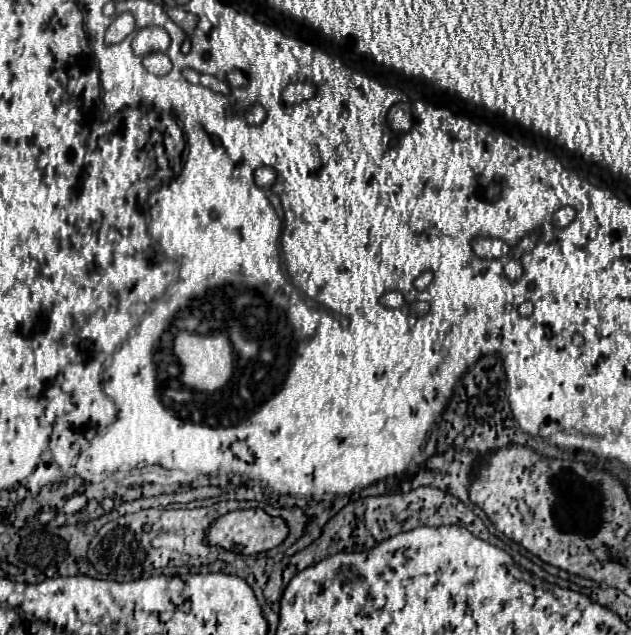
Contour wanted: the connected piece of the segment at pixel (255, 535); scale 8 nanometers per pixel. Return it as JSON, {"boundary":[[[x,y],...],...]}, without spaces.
{"boundary":[[[235,510],[211,524],[207,530],[207,544],[219,546],[235,554],[259,554],[279,546],[287,536],[287,526],[281,518],[271,518],[263,510]]]}

